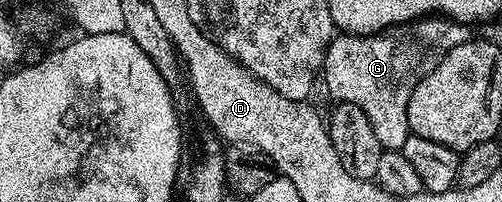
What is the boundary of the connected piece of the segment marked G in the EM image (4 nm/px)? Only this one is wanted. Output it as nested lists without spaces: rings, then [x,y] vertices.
[[[426,16],[404,23],[400,32],[338,33],[325,50],[323,82],[325,78],[325,86],[333,100],[363,108],[382,150],[401,150],[411,133],[407,120],[411,92],[441,63],[444,54],[470,41],[469,30],[466,23],[454,22],[451,18]]]

